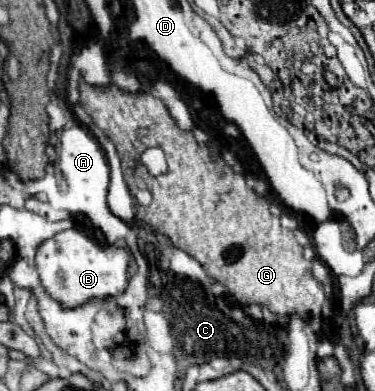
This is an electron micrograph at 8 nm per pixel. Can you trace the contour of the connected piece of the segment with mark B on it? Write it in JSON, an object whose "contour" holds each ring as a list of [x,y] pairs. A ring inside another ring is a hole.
{"contour":[[[75,228],[51,236],[39,246],[35,254],[35,266],[47,296],[71,310],[85,306],[89,300],[103,300],[123,294],[127,288],[127,264],[129,252],[125,248],[103,248]]]}

